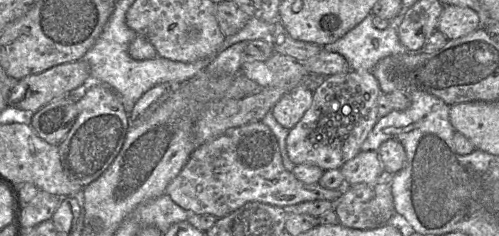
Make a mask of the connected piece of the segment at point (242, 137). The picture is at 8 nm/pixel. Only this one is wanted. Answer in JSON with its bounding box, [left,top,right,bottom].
[166,120,342,218]

